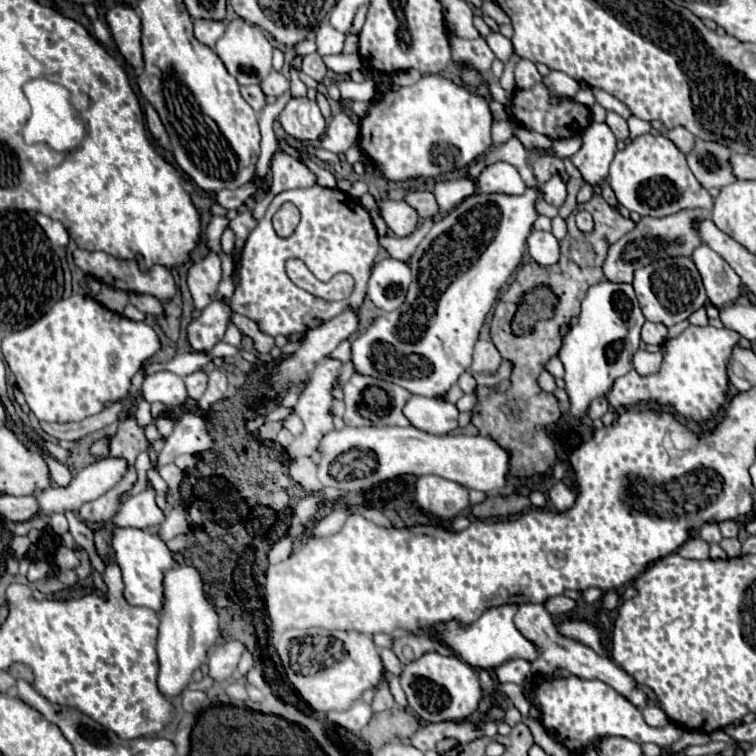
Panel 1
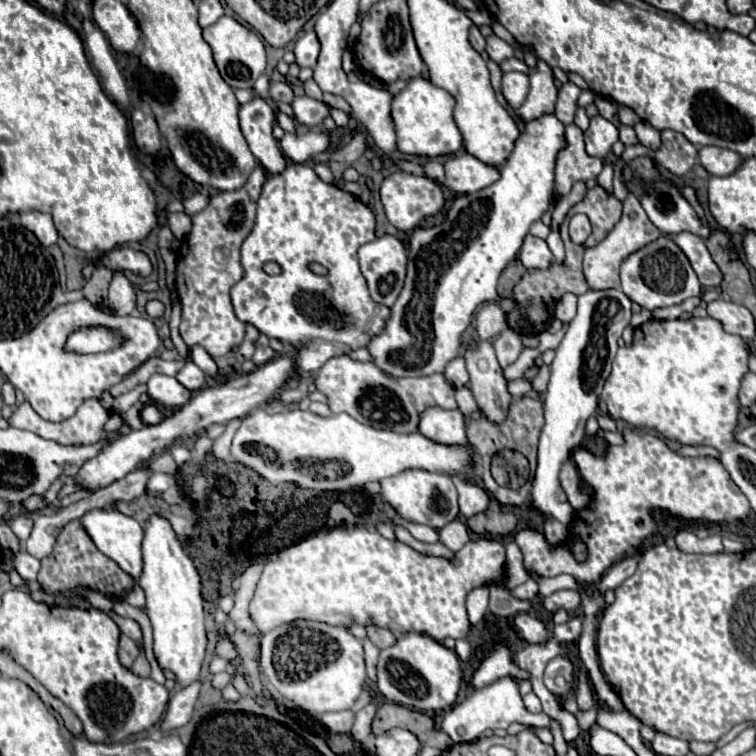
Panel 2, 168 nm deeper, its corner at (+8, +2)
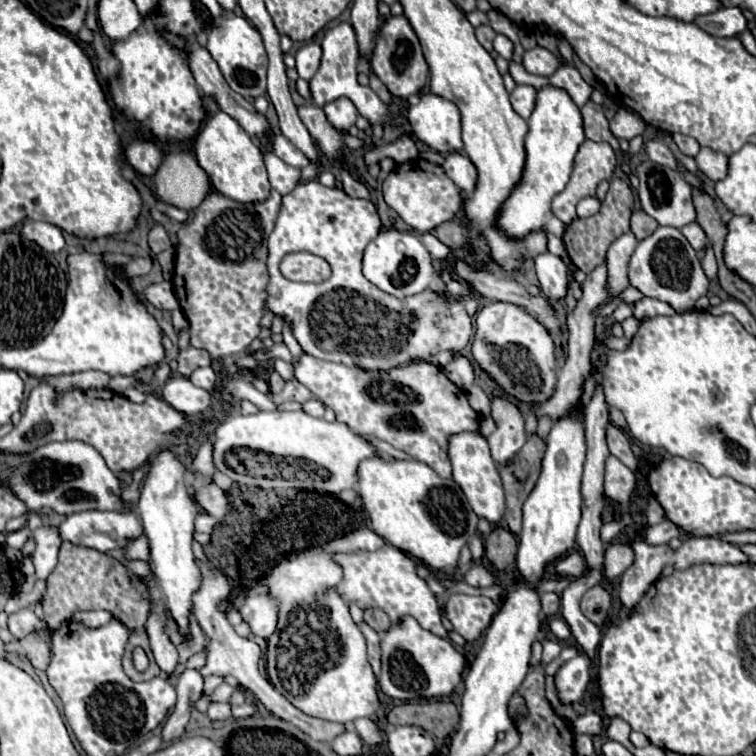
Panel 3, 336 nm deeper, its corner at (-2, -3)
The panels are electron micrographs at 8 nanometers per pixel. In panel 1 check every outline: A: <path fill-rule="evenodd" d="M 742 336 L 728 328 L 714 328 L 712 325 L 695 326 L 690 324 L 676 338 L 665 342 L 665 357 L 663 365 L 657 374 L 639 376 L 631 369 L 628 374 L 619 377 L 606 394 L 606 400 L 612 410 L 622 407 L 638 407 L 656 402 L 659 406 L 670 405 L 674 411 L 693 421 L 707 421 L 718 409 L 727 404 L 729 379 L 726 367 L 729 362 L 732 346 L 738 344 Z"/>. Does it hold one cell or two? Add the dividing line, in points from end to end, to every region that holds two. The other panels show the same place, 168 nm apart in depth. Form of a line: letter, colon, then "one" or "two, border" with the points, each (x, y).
A: one

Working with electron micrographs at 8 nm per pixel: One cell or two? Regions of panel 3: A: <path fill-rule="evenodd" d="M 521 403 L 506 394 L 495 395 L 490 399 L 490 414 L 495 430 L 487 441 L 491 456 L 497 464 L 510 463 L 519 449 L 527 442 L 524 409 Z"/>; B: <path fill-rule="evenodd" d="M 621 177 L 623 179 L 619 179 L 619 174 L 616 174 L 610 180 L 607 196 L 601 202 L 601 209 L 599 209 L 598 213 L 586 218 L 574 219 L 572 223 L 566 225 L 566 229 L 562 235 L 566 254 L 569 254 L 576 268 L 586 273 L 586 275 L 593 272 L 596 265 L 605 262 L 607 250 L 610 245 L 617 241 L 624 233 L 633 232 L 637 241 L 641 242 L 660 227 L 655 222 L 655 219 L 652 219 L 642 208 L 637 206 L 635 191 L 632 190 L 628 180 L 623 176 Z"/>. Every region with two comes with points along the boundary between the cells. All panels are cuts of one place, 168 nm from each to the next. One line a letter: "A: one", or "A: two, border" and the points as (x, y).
A: one
B: two, border (637, 206), (629, 218), (630, 231)

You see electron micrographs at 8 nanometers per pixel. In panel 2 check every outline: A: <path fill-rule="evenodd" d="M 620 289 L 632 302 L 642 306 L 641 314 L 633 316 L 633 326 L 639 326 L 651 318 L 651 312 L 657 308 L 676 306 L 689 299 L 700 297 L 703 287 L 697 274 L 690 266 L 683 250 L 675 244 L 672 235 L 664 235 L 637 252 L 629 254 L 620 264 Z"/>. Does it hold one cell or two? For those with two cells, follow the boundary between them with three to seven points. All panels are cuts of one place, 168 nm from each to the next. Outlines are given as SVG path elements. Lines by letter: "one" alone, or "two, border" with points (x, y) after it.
A: one

